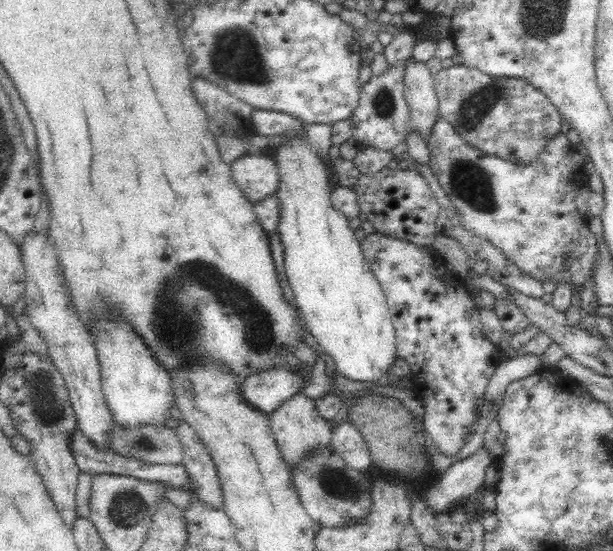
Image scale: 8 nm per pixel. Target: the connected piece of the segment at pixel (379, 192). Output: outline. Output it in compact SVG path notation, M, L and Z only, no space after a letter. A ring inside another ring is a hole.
M385 168L375 175L361 175L353 191L357 193L361 212L369 217L368 221L373 224L376 233L420 247L431 247L438 232L440 204L419 172Z

